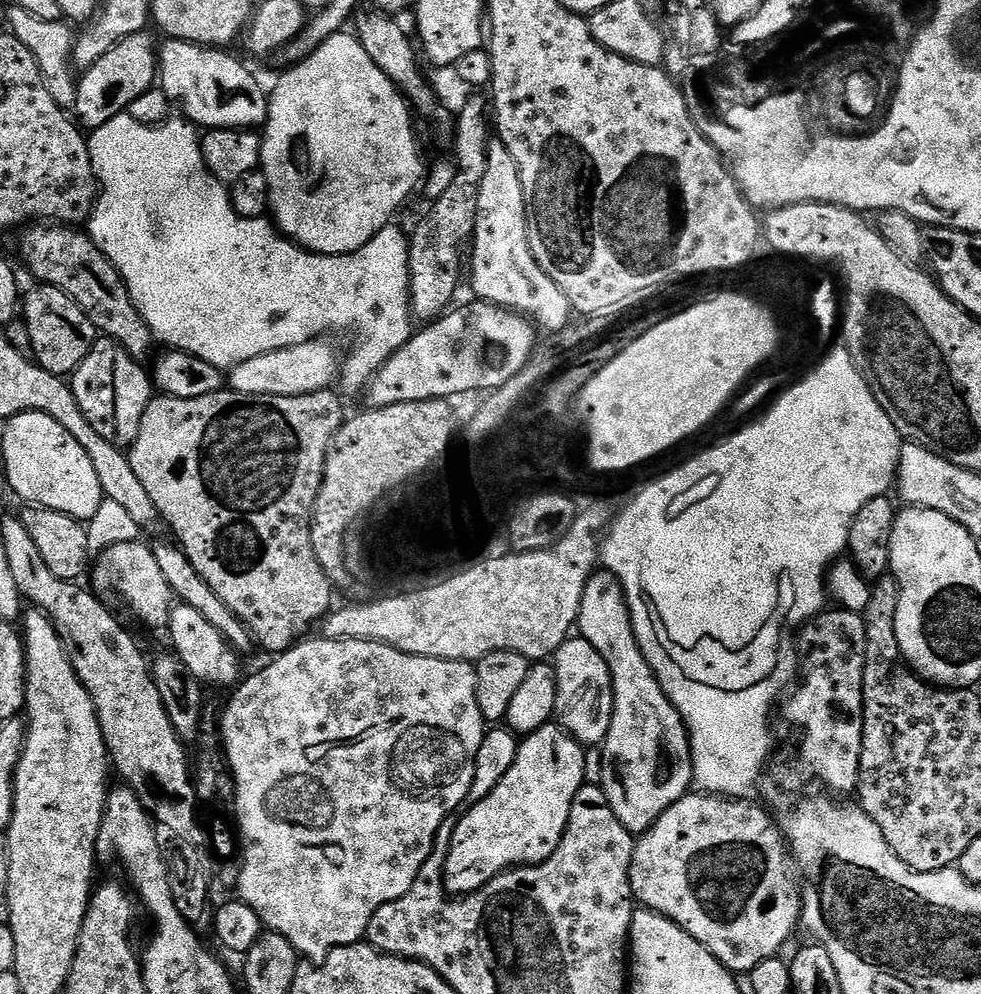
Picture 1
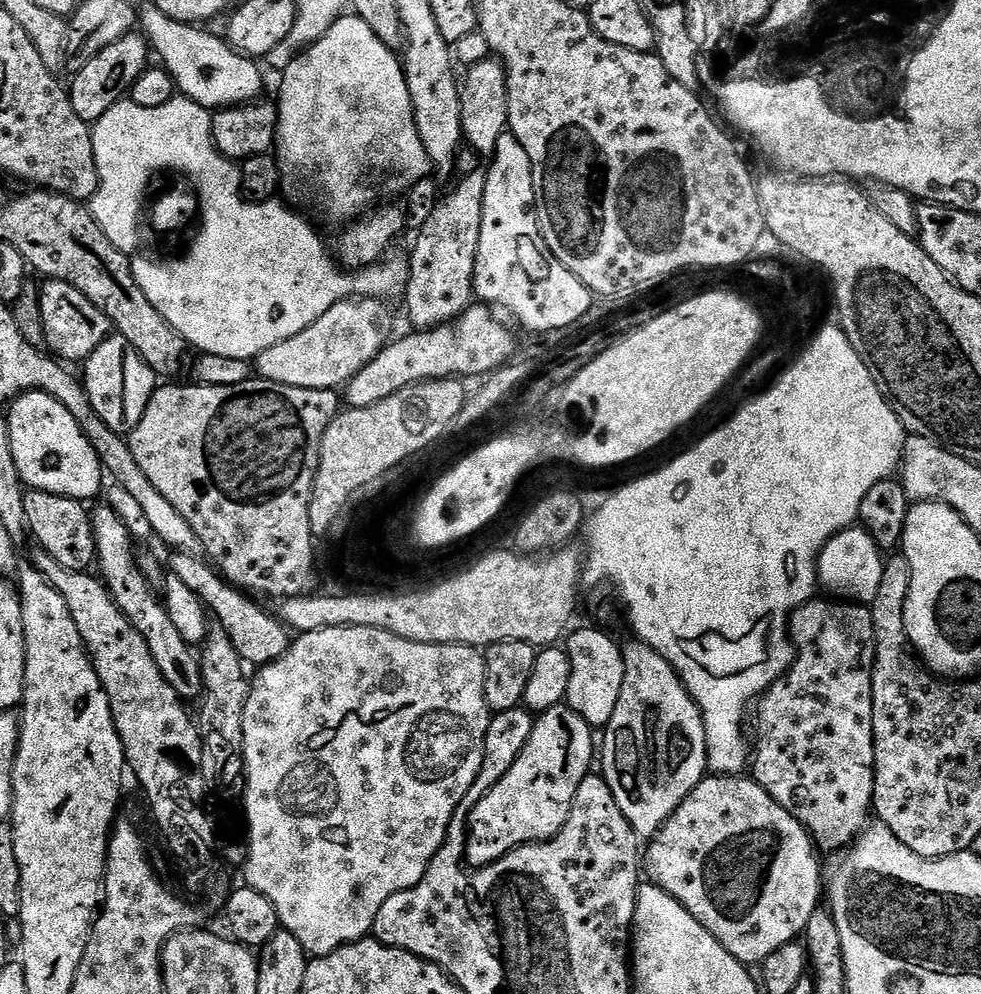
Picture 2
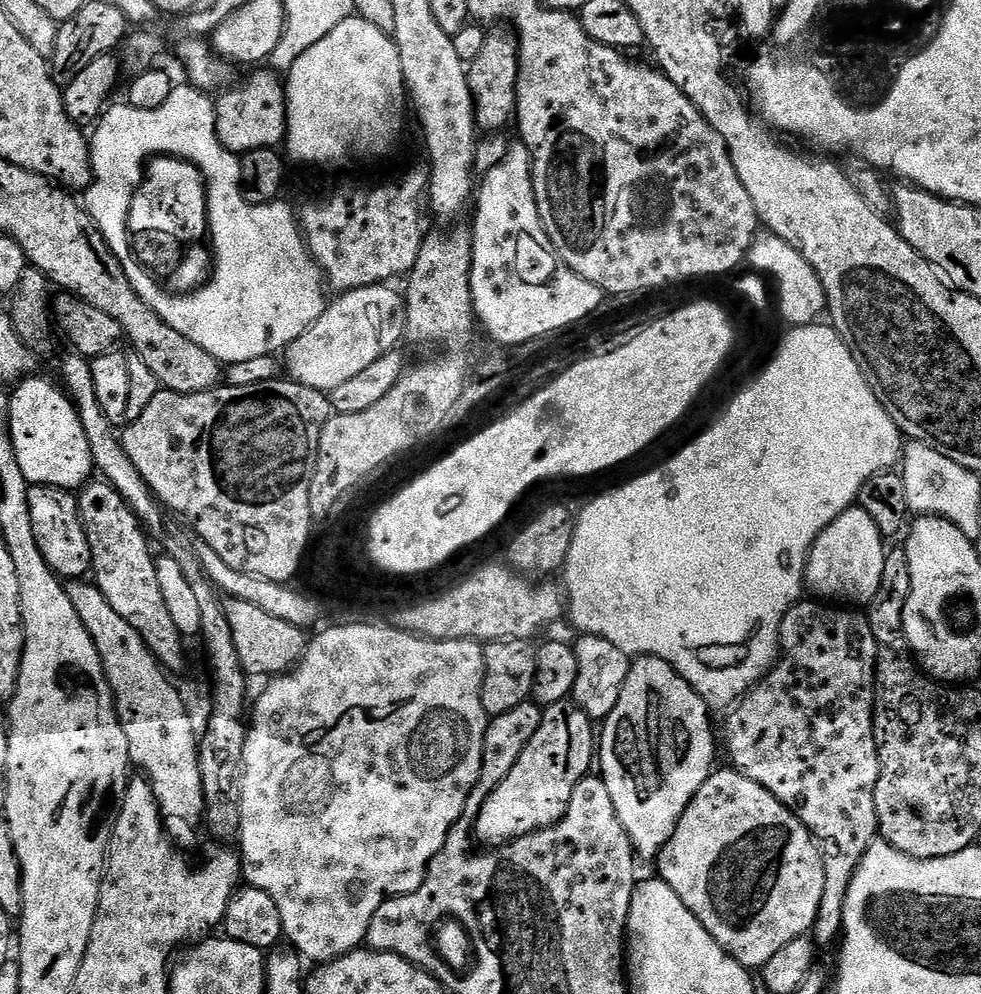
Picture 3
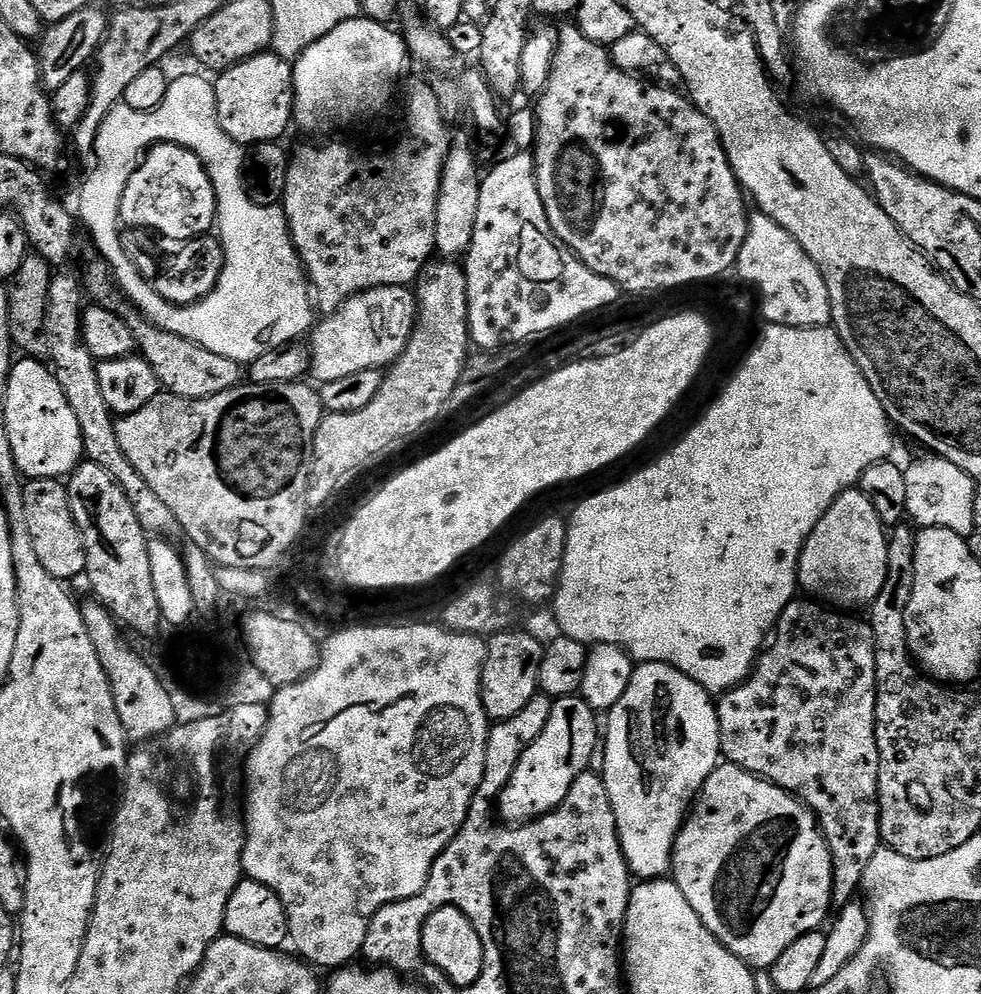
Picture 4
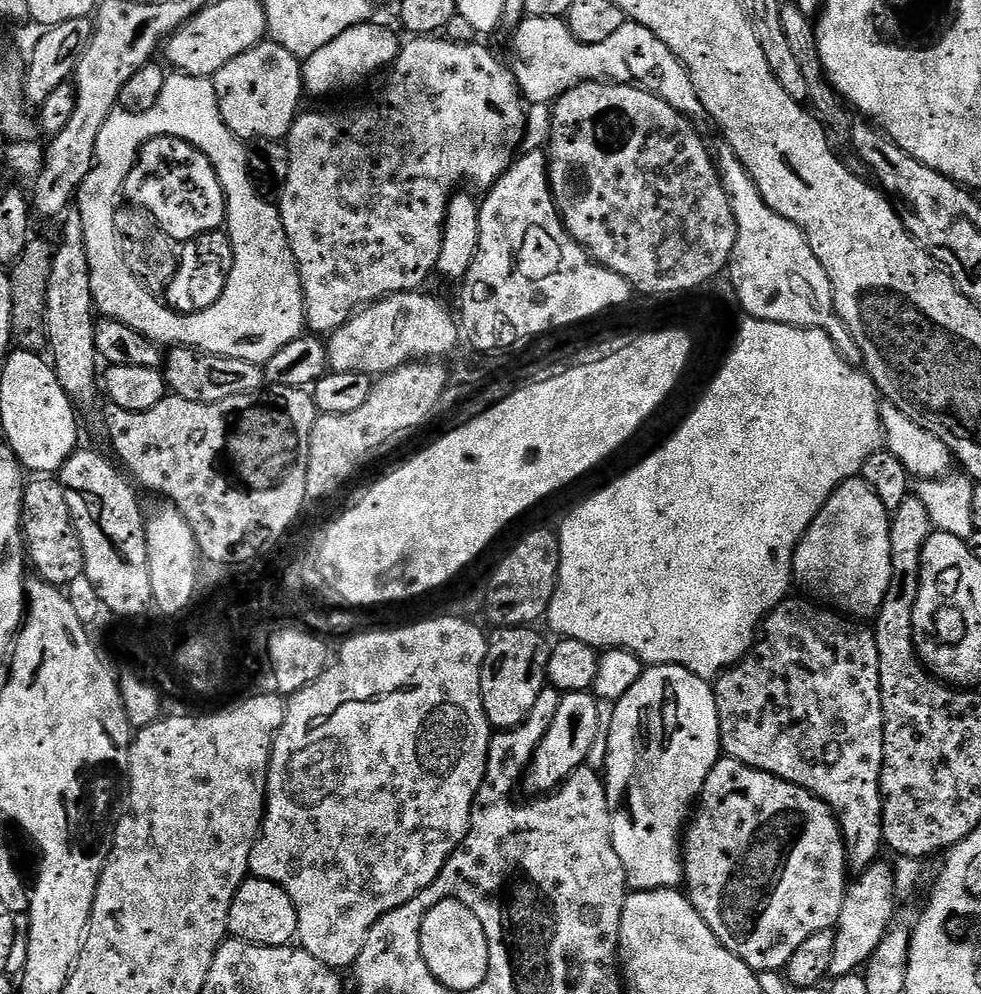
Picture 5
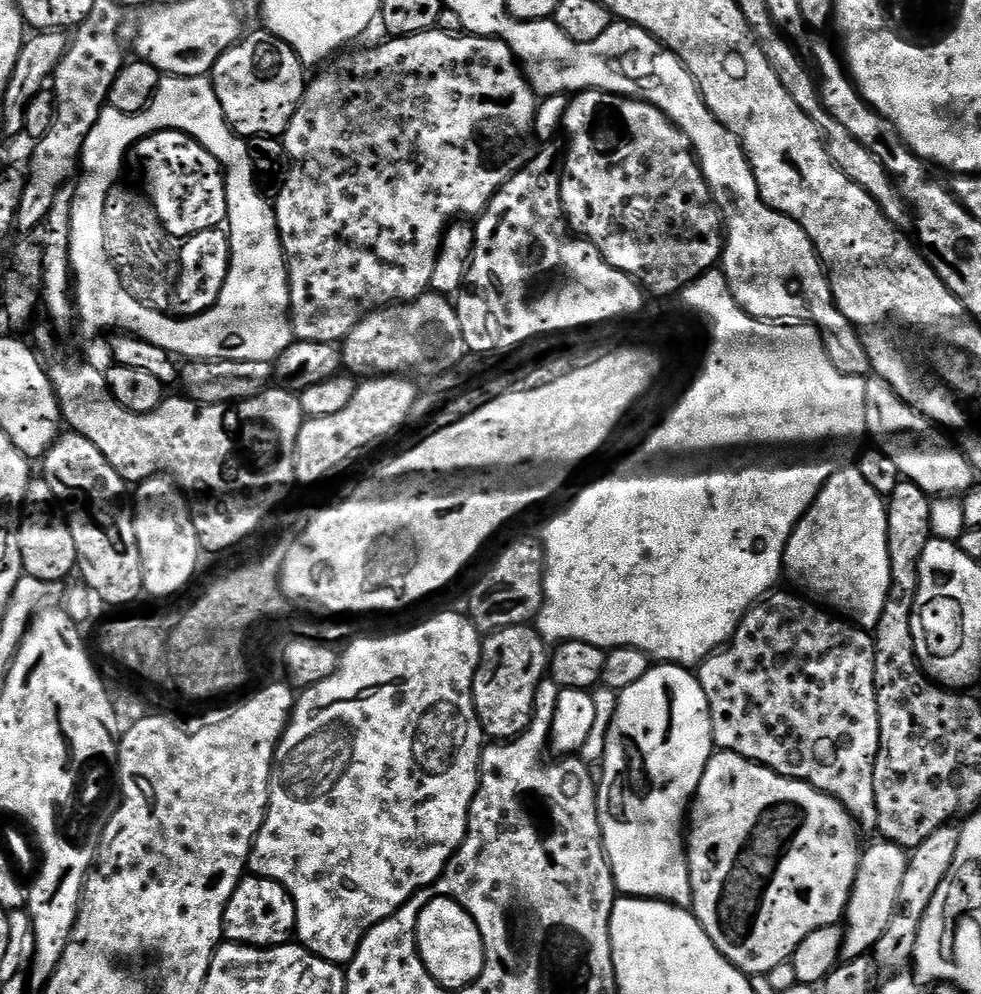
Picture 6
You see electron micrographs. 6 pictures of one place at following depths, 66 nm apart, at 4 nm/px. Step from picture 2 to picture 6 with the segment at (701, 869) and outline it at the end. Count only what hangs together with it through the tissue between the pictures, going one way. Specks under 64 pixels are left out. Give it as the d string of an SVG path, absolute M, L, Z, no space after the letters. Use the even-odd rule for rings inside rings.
M723 750L713 751L710 762L702 774L702 782L690 805L690 827L686 832L686 847L688 849L688 869L692 886L691 911L695 912L698 922L710 934L714 946L730 963L739 968L749 977L757 978L763 972L772 972L779 964L787 965L798 946L814 930L822 930L822 926L840 924L845 919L848 903L852 897L856 875L860 870L862 859L862 843L860 844L861 829L856 820L833 796L828 796L822 790L810 786L806 782L798 782L794 778L786 778L766 766L753 760L742 758L733 752Z

